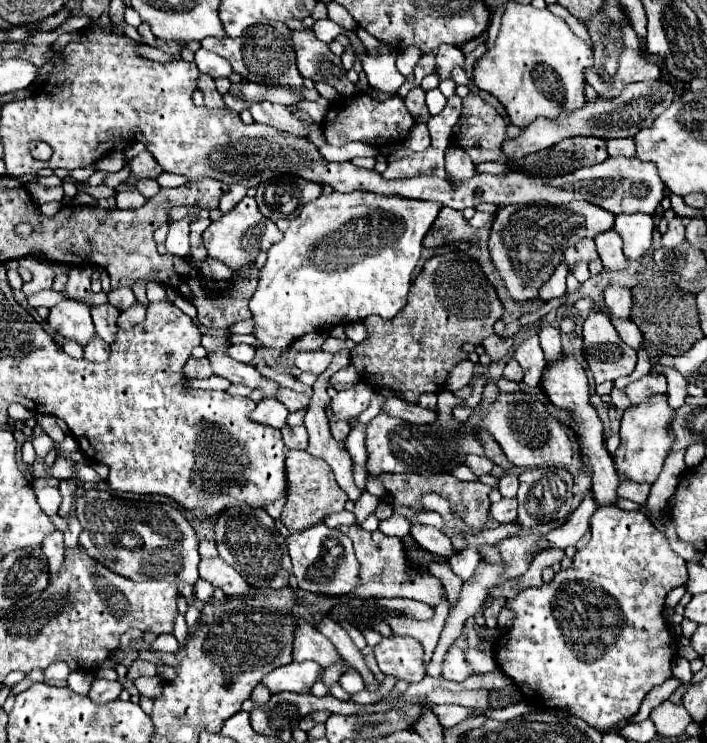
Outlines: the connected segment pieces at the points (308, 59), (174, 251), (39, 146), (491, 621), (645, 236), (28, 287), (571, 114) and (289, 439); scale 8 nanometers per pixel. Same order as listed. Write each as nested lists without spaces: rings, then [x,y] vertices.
[[[311,29],[291,31],[291,39],[295,45],[297,67],[303,77],[313,81],[323,81],[335,87],[343,97],[349,97],[357,91],[353,83],[347,79],[347,71],[341,63],[341,57],[333,55],[329,45],[319,41]]]
[[[185,215],[181,221],[171,223],[171,229],[167,233],[167,253],[171,255],[189,255],[189,231],[191,231],[191,223],[195,219],[191,215]]]
[[[33,141],[29,149],[31,149],[31,155],[35,159],[49,159],[51,157],[51,147],[47,143],[43,143],[43,141]]]
[[[493,599],[493,601],[483,609],[483,617],[485,617],[489,629],[497,627],[497,617],[499,617],[499,613],[501,613],[503,607],[505,607],[505,599]]]
[[[621,213],[615,219],[613,227],[623,239],[623,253],[629,259],[641,257],[651,247],[653,217],[641,213]]]
[[[23,257],[19,261],[19,265],[33,273],[33,279],[23,285],[25,295],[31,295],[31,293],[41,291],[41,289],[51,289],[56,275],[55,264],[41,263],[41,261],[35,261],[33,257]]]
[[[641,81],[641,83],[627,83],[625,91],[613,99],[599,97],[587,99],[579,111],[561,111],[557,119],[535,119],[517,139],[509,139],[503,143],[503,151],[507,157],[525,157],[529,153],[547,149],[563,139],[573,137],[599,137],[599,139],[619,139],[619,137],[635,137],[637,131],[647,129],[653,125],[655,117],[661,115],[673,101],[675,89],[665,81]]]
[[[304,425],[281,429],[283,441],[289,449],[307,449],[307,430]]]

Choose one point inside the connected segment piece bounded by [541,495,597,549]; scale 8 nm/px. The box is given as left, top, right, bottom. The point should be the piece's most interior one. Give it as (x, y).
(577, 525)

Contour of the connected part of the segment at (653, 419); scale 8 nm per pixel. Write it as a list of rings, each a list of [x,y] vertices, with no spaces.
[[[667,393],[653,395],[645,403],[631,405],[625,409],[623,421],[621,421],[621,445],[615,453],[615,463],[617,463],[617,469],[625,473],[629,481],[649,483],[649,485],[657,481],[663,469],[663,461],[673,447],[673,433],[671,433],[673,415],[677,413],[669,405]]]

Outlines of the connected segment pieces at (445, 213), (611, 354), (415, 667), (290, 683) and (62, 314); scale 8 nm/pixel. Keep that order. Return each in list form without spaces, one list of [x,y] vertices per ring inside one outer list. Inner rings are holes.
[[[443,207],[439,211],[433,227],[425,235],[423,245],[429,249],[437,249],[437,247],[443,247],[443,245],[455,243],[455,241],[475,243],[477,239],[479,239],[479,231],[467,223],[467,219],[463,217],[461,211]]]
[[[591,313],[583,323],[583,347],[589,353],[589,369],[595,383],[629,377],[637,363],[637,353],[625,345],[609,321],[607,313]]]
[[[411,637],[383,639],[375,647],[375,659],[383,673],[395,675],[409,683],[421,681],[421,677],[425,675],[423,647]]]
[[[303,661],[303,663],[289,663],[283,667],[273,669],[269,675],[263,677],[263,685],[269,687],[271,693],[281,693],[281,691],[303,691],[309,689],[321,675],[321,667],[313,661]]]
[[[63,299],[59,305],[55,305],[49,313],[47,323],[63,337],[73,339],[81,345],[89,343],[89,339],[95,333],[89,307],[75,299]]]

